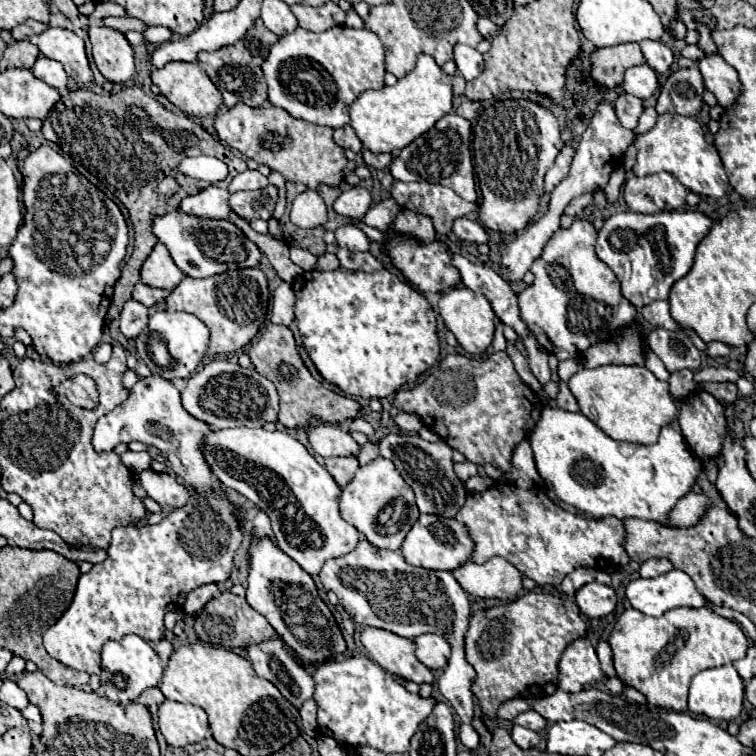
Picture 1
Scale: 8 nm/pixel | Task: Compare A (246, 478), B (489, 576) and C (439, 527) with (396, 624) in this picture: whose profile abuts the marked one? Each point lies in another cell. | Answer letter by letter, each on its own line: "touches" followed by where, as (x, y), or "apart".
A: touches (339, 556)
B: touches (460, 585)
C: touches (421, 566)

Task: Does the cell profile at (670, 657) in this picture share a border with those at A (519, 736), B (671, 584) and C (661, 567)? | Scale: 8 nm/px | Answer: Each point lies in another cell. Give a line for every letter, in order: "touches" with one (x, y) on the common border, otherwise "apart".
A: apart
B: touches (665, 611)
C: apart

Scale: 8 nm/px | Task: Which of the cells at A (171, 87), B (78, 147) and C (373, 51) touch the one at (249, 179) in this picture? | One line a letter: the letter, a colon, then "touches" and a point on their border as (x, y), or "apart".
A: apart
B: touches (234, 176)
C: apart

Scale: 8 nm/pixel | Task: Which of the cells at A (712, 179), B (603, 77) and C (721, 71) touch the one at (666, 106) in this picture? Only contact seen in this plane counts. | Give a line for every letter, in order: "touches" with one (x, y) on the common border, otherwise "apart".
A: touches (679, 114)
B: apart
C: touches (701, 76)

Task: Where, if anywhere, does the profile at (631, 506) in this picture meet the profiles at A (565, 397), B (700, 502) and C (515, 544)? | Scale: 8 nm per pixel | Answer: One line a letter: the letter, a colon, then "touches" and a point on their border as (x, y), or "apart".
A: touches (565, 408)
B: touches (676, 502)
C: touches (595, 517)

